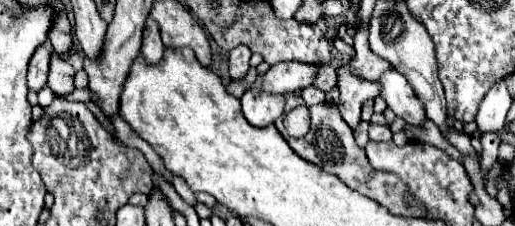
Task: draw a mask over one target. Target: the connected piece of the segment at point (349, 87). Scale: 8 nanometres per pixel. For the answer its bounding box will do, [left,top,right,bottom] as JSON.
[336,60,382,130]

